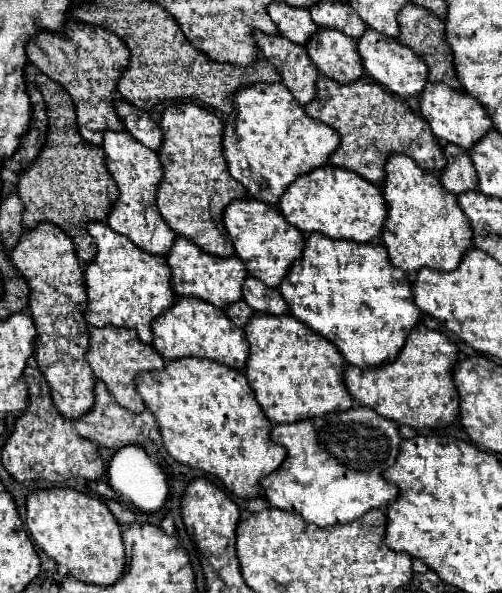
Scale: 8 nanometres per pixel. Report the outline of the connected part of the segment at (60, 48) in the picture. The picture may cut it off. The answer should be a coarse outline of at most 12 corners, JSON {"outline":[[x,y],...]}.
{"outline":[[101,26],[41,30],[27,56],[75,102],[79,134],[123,130],[111,102],[129,50]]}

